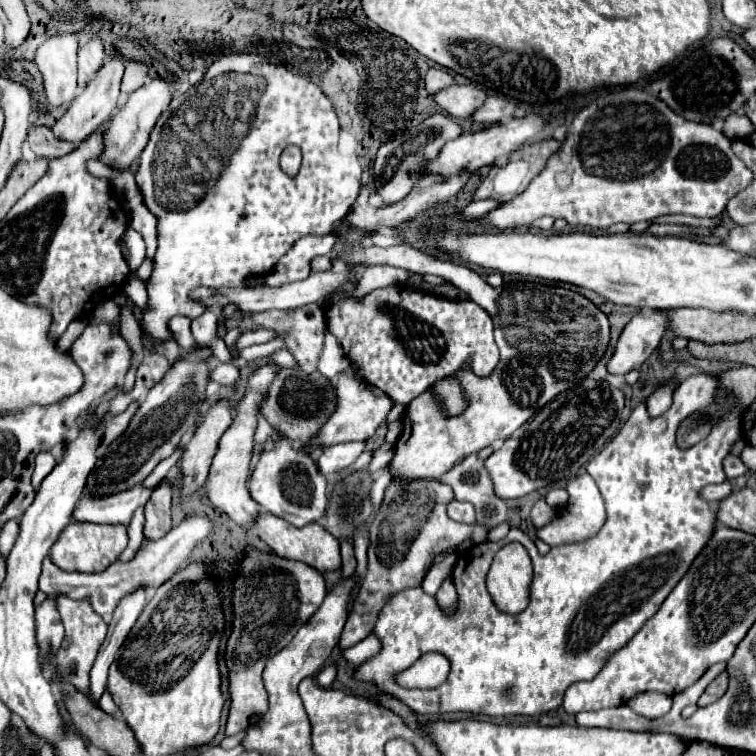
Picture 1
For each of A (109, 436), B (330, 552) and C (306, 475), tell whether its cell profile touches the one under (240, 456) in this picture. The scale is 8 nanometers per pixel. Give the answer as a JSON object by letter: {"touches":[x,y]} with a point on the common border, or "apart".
{"A":"apart","B":{"touches":[254,518]},"C":{"touches":[250,493]}}

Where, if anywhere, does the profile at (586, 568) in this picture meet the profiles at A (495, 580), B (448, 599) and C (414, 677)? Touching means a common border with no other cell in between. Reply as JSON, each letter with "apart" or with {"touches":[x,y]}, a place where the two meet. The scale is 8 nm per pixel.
{"A":{"touches":[528,585]},"B":{"touches":[455,602]},"C":{"touches":[414,662]}}

